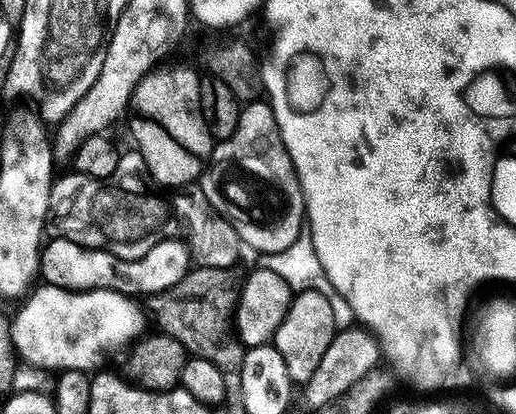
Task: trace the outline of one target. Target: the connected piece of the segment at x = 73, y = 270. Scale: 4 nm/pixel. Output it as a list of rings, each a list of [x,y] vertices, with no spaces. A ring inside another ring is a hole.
[[[50,237],[41,247],[39,274],[50,286],[64,290],[84,292],[87,290],[114,290],[120,294],[141,296],[169,292],[178,285],[191,269],[191,255],[188,246],[176,238],[164,238],[151,252],[138,258],[120,258],[106,250],[92,250],[75,244],[66,238]]]

